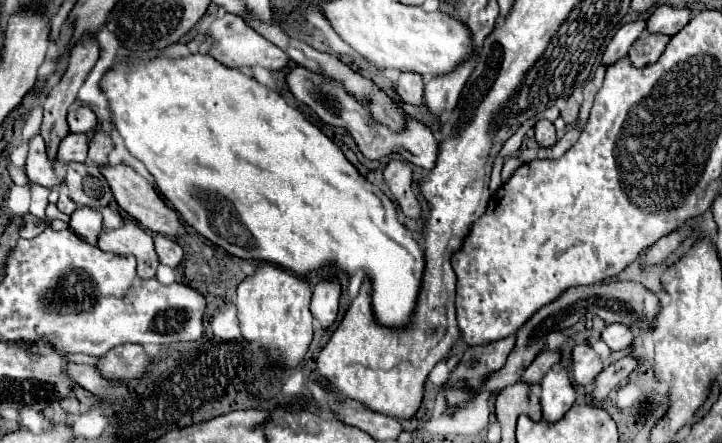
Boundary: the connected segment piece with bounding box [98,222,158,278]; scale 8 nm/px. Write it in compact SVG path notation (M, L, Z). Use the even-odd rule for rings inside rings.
M126 222L114 230L102 230L98 236L98 248L104 252L134 254L140 278L152 278L156 274L158 256L154 252L152 236L138 224Z

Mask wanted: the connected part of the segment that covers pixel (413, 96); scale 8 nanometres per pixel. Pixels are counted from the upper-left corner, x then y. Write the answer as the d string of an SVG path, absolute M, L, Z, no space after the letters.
M400 72L400 78L396 82L396 92L402 102L406 104L422 104L424 96L424 82L420 74L414 72Z

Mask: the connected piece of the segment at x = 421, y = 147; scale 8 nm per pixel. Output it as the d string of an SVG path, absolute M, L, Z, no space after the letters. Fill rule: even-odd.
M296 66L286 74L286 84L290 88L290 92L294 94L294 98L302 104L306 104L308 108L312 108L318 118L330 126L340 126L346 128L350 132L350 136L354 138L354 142L358 144L360 152L368 158L368 160L380 160L386 158L390 154L398 154L402 156L402 160L420 166L424 170L432 170L434 162L436 162L436 138L432 136L432 132L418 122L412 116L406 116L404 128L402 130L390 130L386 124L380 124L378 120L372 118L368 104L364 104L362 100L358 100L356 96L348 94L342 86L340 80L330 78L330 76L322 76L318 72L312 72L304 66Z

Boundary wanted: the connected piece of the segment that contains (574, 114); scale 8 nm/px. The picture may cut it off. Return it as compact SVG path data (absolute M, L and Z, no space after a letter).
M568 98L566 106L564 106L562 112L560 112L560 116L564 118L564 122L566 122L568 126L572 126L572 124L578 120L578 108L580 108L580 104L578 104L574 98Z

